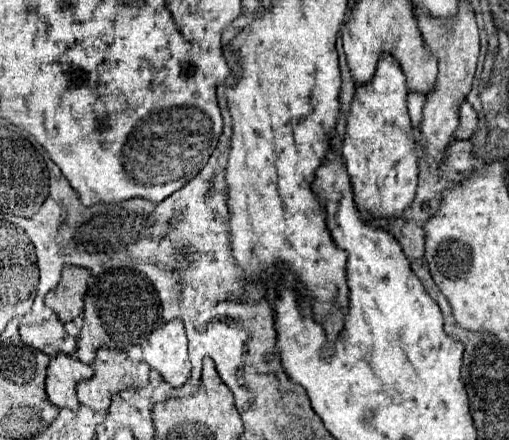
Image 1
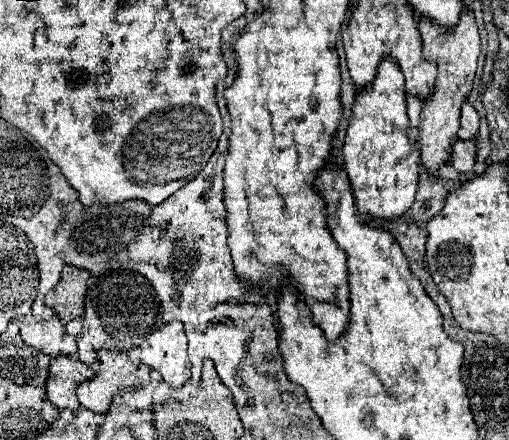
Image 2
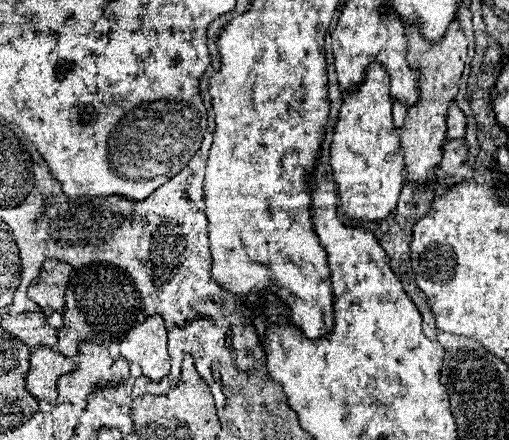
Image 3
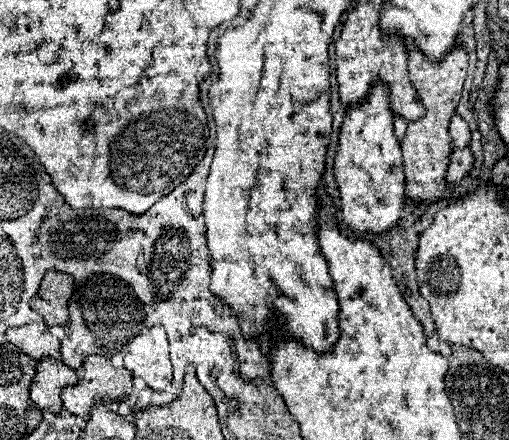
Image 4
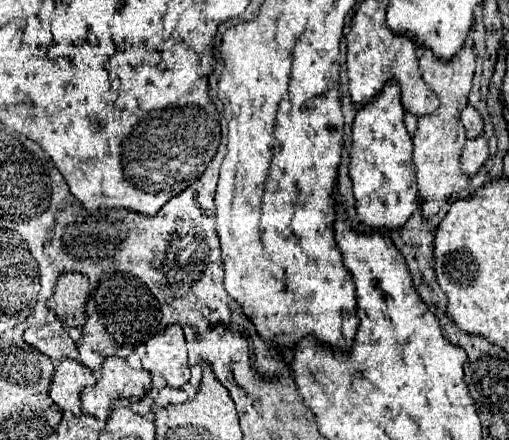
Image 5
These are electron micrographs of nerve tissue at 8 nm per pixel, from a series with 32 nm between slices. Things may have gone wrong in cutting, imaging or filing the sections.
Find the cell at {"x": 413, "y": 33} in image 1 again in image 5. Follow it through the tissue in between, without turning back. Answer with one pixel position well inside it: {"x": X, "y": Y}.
{"x": 374, "y": 56}

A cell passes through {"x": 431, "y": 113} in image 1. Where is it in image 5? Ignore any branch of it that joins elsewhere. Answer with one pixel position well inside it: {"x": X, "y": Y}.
{"x": 440, "y": 139}

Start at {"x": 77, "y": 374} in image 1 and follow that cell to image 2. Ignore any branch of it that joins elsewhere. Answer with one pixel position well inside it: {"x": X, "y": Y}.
{"x": 65, "y": 373}

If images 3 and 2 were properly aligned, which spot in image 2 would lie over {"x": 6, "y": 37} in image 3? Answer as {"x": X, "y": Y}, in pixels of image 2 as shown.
{"x": 18, "y": 47}

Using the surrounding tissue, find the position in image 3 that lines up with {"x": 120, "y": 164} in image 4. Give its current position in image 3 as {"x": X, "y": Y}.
{"x": 118, "y": 154}

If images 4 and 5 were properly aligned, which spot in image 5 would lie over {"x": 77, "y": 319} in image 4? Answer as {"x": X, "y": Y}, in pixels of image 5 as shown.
{"x": 93, "y": 318}

